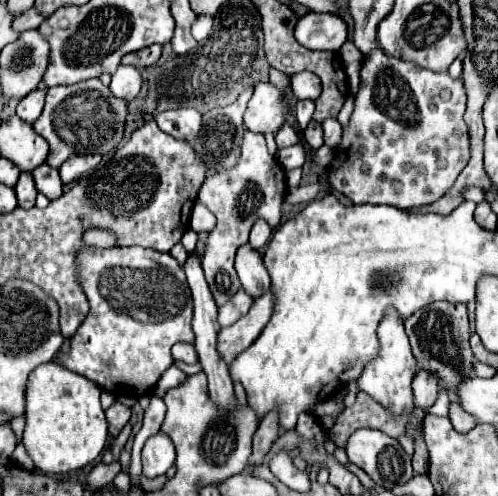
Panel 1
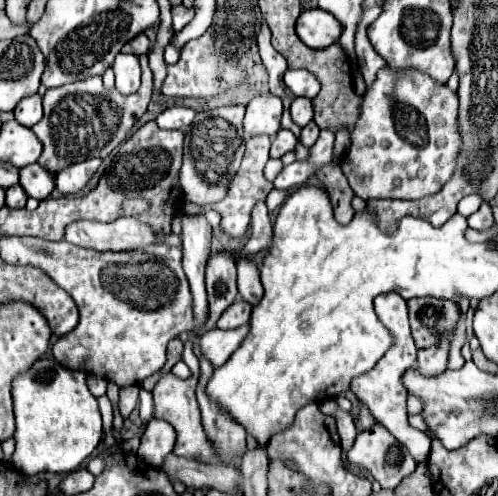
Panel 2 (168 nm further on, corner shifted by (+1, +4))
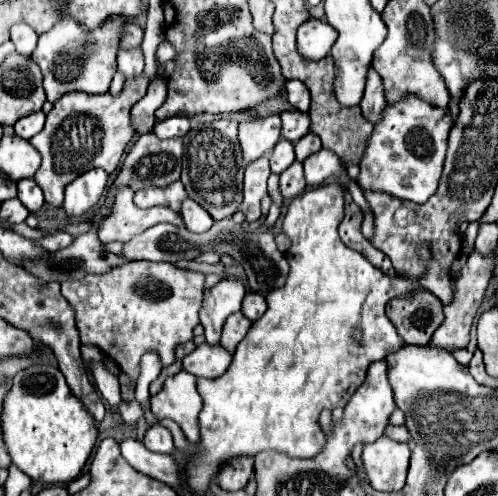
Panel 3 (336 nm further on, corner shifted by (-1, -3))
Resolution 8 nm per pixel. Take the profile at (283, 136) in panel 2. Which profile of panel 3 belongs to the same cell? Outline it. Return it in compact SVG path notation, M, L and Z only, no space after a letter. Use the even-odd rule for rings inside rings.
M282 138L270 156L270 168L274 174L282 174L290 164L294 162L294 144L286 138Z

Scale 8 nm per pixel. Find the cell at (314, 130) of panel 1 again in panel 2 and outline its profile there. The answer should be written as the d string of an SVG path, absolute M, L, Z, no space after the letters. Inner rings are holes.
M310 121L304 129L302 129L302 133L300 133L300 143L304 145L304 147L312 147L314 145L314 141L318 139L318 133L320 133L320 129L318 129L318 125L314 123L314 121Z

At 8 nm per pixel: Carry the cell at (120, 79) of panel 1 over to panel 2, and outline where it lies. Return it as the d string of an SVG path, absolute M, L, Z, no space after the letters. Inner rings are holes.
M118 53L112 69L116 73L116 89L122 95L130 95L140 87L140 63L136 55Z

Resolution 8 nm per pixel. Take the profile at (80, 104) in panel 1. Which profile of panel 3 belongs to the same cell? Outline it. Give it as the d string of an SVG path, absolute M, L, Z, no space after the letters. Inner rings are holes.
M142 74L134 80L128 80L118 96L70 92L54 104L46 116L44 130L30 140L32 146L42 154L42 166L34 174L34 180L42 188L48 204L62 206L64 186L80 174L92 168L104 168L110 174L118 168L126 146L136 134L130 122L130 110L138 100L144 98L148 84L150 76Z

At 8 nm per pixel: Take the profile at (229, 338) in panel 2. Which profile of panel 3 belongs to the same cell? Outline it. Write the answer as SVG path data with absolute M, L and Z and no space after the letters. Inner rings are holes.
M204 342L184 358L184 370L202 378L218 378L228 370L230 362L232 354L224 346L210 346L208 342Z

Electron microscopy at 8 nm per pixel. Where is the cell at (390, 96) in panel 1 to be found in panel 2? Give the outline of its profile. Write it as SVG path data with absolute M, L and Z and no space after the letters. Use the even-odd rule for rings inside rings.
M388 67L378 73L374 85L366 91L362 101L360 119L352 131L352 147L342 159L342 171L346 173L352 191L362 199L422 199L438 193L442 185L452 177L454 157L460 149L458 133L458 95L446 85L430 81L424 73L390 71Z

